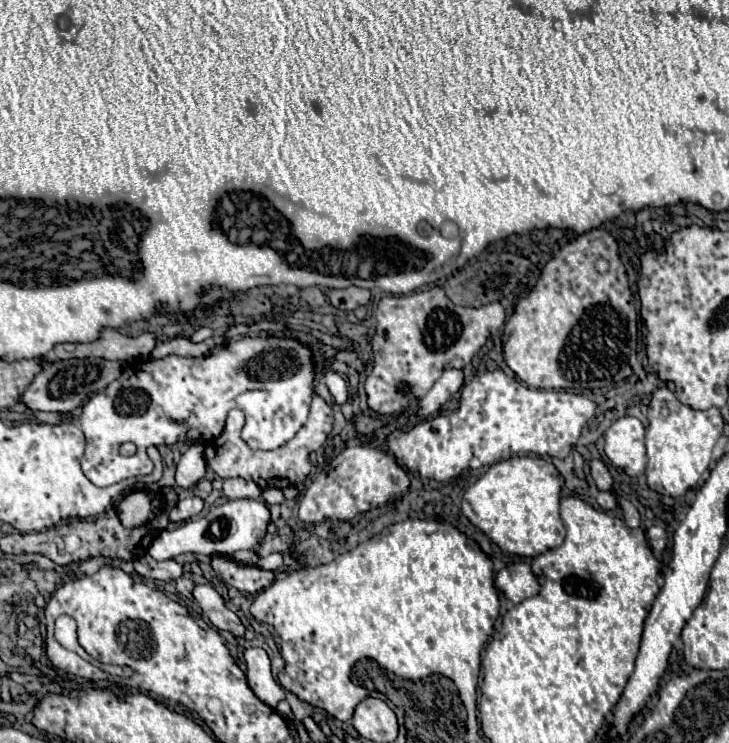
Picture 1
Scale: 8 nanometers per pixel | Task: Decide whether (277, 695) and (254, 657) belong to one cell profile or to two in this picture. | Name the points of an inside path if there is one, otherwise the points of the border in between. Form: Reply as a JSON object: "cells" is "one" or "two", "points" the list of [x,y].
{"cells":"one","points":[[264,676]]}

